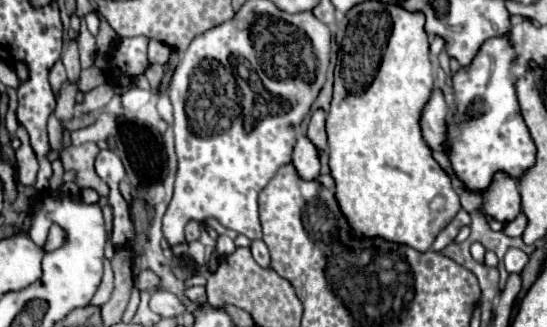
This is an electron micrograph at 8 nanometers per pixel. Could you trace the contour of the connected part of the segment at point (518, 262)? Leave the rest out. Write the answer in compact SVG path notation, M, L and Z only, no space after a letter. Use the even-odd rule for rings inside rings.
M510 249L504 257L504 263L506 263L508 273L520 273L524 269L524 265L528 263L528 255L520 249Z

